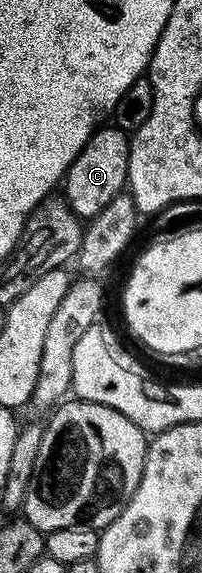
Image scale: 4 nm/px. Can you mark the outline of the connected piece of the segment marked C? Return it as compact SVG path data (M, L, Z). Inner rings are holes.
M99 126L86 142L86 148L76 157L76 161L72 161L64 180L64 198L69 207L78 214L79 219L92 220L114 197L124 191L130 178L130 141L131 136L119 127Z

